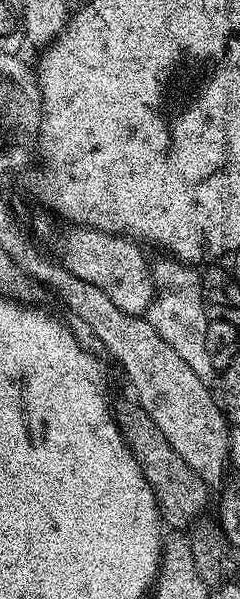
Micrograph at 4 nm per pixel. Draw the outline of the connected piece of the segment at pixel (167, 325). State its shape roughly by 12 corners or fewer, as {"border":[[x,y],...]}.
{"border":[[174,257],[150,264],[153,329],[210,384],[203,276]]}

